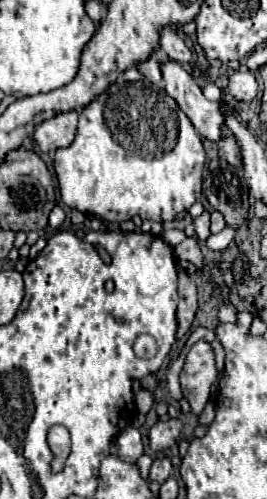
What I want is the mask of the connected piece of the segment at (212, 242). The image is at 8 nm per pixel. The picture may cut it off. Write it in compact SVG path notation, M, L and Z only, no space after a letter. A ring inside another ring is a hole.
M225 226L225 230L221 230L219 234L209 236L205 244L207 244L209 250L219 250L219 252L223 252L223 250L227 250L227 246L229 246L229 242L231 242L233 238L235 238L235 230L229 228L229 226Z

